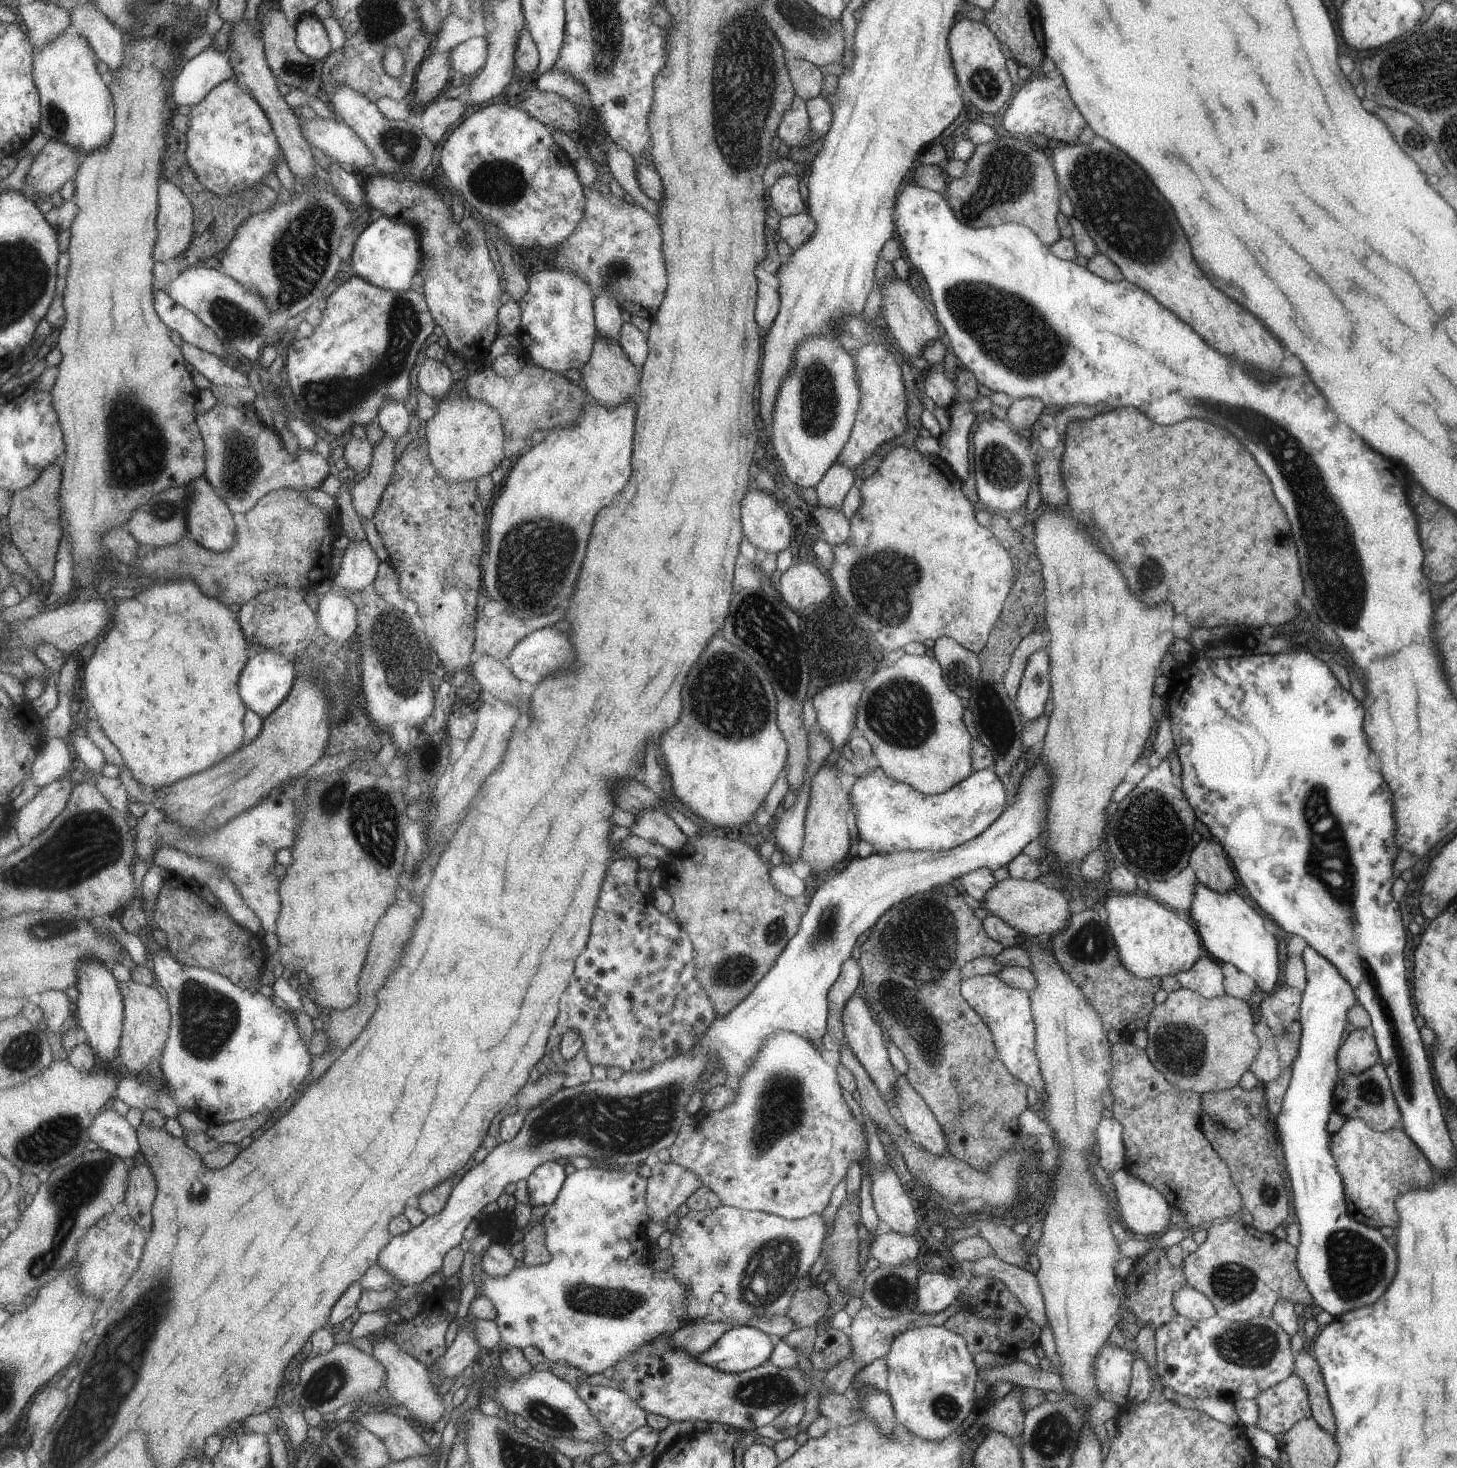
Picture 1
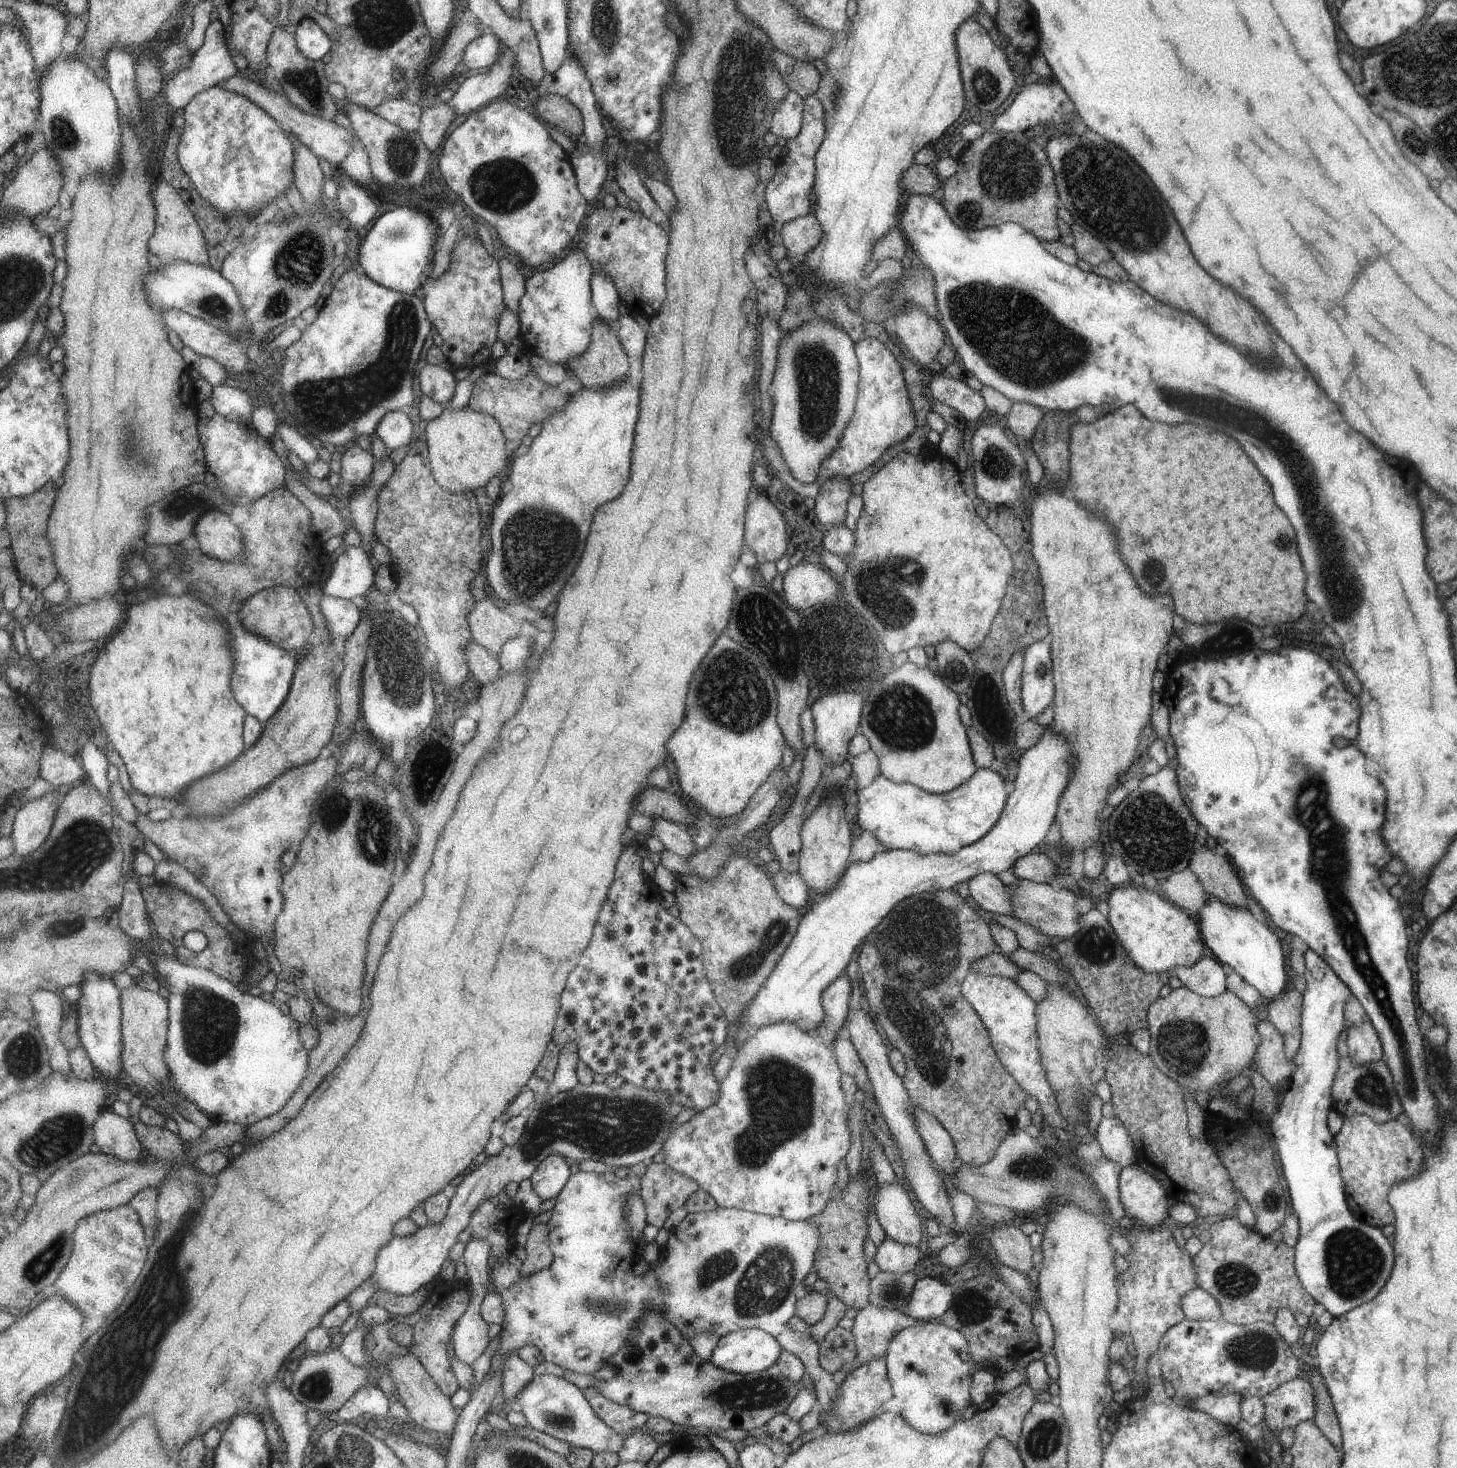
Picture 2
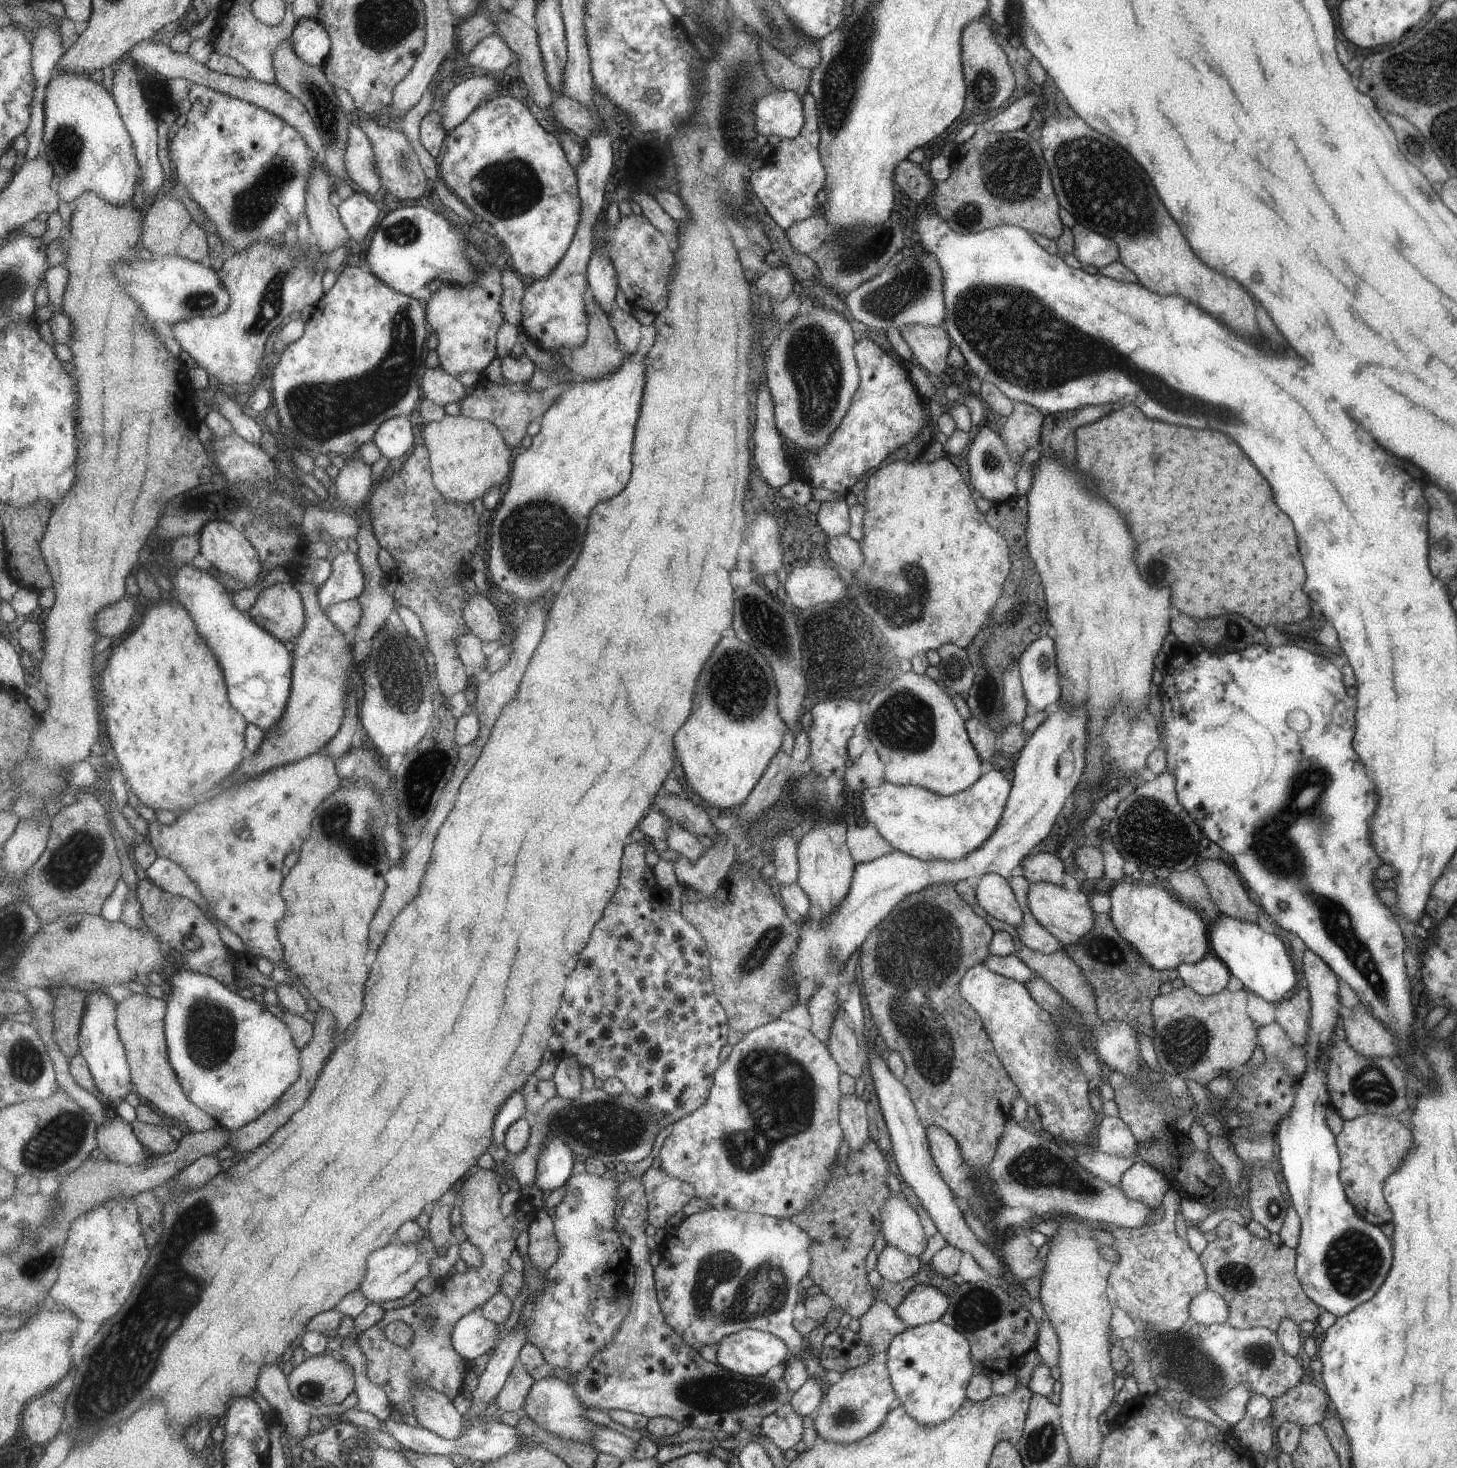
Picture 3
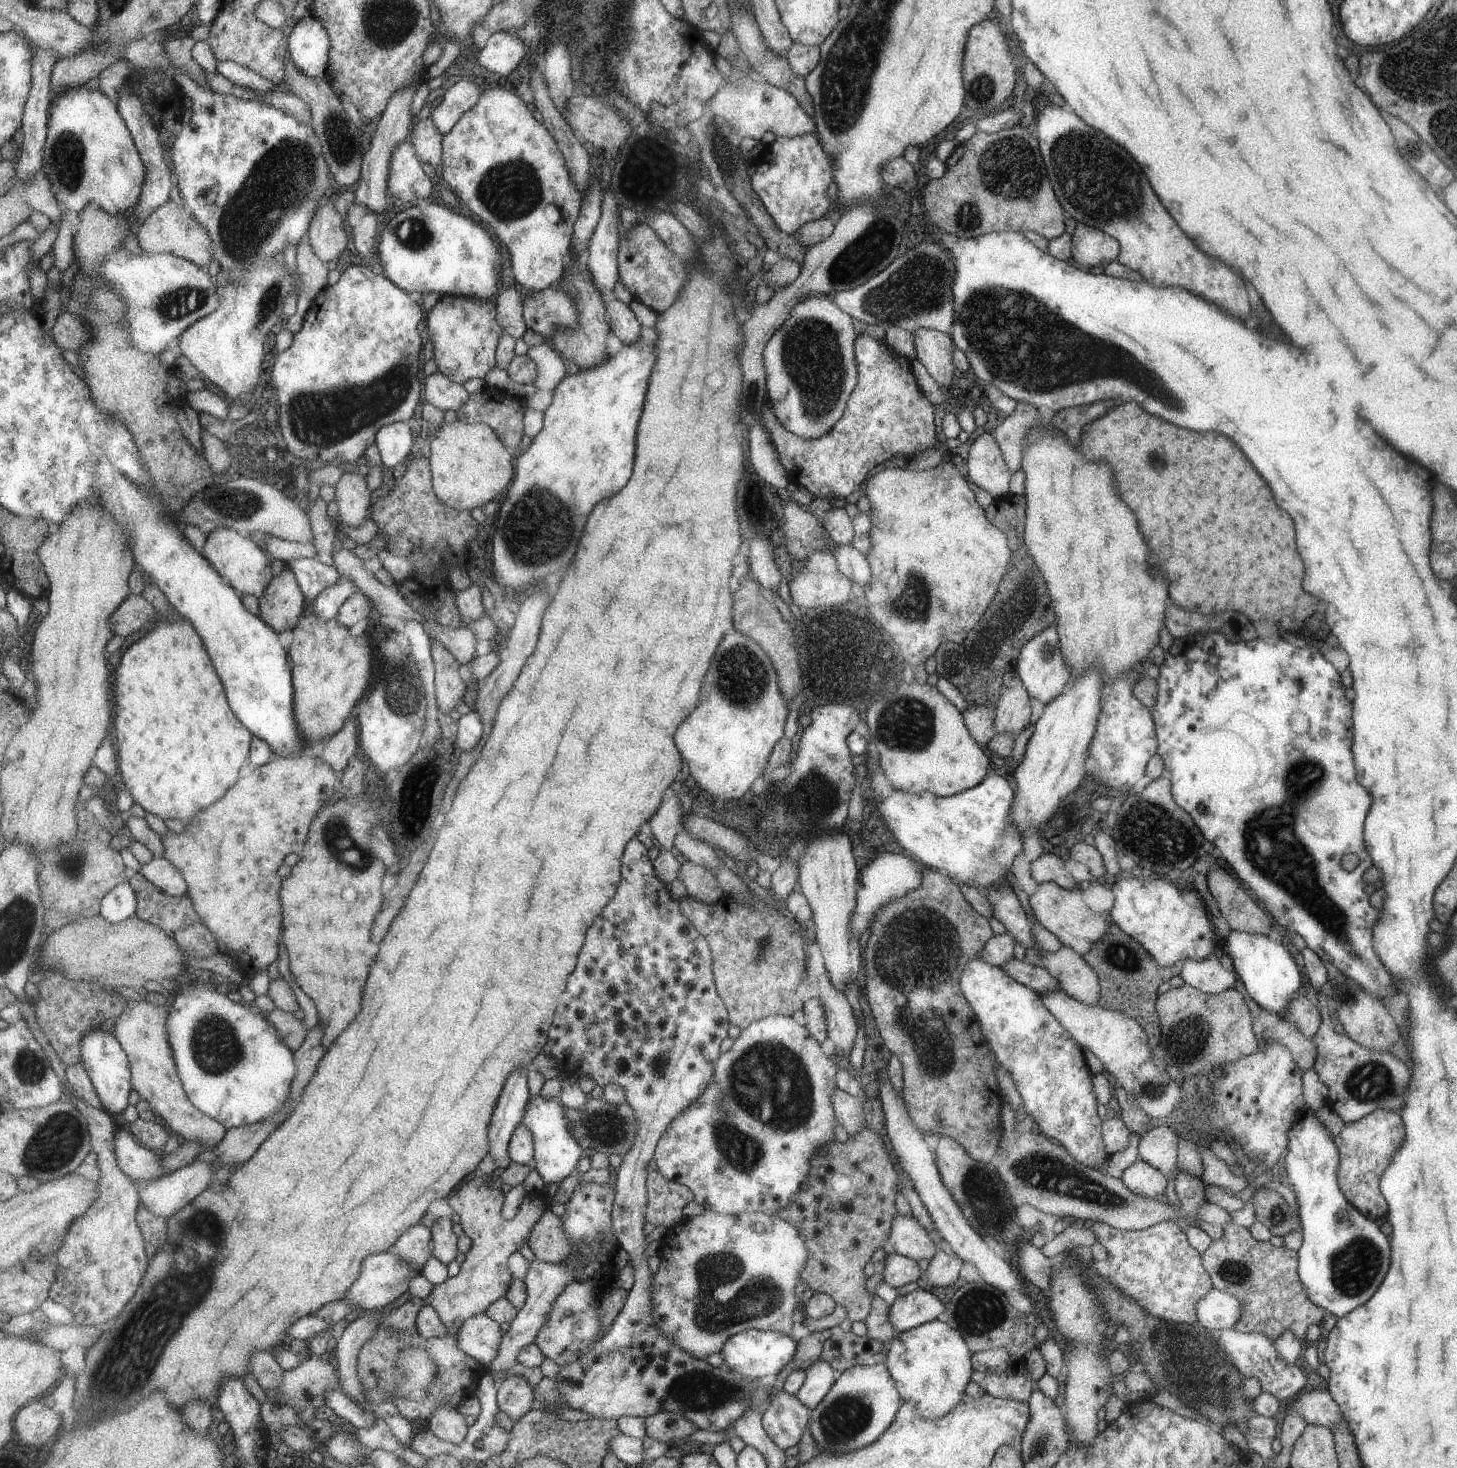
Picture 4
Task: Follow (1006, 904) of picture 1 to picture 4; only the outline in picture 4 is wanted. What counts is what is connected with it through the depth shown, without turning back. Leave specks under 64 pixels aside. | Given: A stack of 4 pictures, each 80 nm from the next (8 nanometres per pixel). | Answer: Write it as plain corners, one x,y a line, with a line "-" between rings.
1042,882
1037,885
1037,890
1028,896
1028,903
1037,922
1054,934
1063,947
1069,947
1081,956
1106,933
1108,922
1111,921
1108,913
1093,912
1085,904
1081,887
1064,889
1055,883

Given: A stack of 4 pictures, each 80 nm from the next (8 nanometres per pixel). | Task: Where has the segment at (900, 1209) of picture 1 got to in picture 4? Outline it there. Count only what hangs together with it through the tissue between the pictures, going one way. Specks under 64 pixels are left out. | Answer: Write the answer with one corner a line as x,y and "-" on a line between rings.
898,1213
893,1215
886,1242
893,1252
914,1261
929,1260
938,1248
915,1217

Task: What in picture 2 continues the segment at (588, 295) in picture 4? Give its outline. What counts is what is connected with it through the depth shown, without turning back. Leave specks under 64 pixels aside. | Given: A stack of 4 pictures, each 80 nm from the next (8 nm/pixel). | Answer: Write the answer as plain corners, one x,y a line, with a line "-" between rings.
596,319
592,344
584,355
568,360
569,368
576,376
576,385
591,391
602,391
616,387
628,379
631,362
616,330
601,319

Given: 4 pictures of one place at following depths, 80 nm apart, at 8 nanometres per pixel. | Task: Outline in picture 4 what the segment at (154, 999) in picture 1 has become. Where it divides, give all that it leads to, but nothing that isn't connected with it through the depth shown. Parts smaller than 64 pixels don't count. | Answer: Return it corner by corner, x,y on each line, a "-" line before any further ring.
144,998
130,1002
129,1007
115,1023
114,1032
129,1055
132,1064
132,1083
139,1096
151,1104
155,1112
177,1135
187,1141
201,1141
205,1148
214,1149
225,1138
227,1128
198,1109
185,1090
167,1030
170,1009
170,1003
157,1005

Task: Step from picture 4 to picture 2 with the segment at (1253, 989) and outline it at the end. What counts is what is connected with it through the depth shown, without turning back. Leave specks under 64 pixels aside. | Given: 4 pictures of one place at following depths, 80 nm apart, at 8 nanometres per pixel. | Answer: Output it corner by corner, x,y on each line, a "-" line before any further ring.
1207,895
1198,912
1198,923
1208,953
1223,966
1231,966
1246,983
1254,986
1260,995
1274,999
1283,990
1283,986
1287,986
1286,962
1283,962
1277,936
1267,926
1257,922
1245,907
1232,907
1217,897

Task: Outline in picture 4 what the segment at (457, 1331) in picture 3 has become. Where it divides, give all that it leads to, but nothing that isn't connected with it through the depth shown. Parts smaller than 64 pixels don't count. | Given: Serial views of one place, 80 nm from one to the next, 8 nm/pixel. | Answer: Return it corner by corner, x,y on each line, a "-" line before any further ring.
485,1313
468,1318
460,1328
458,1347
476,1361
490,1366
497,1358
504,1337
499,1322

